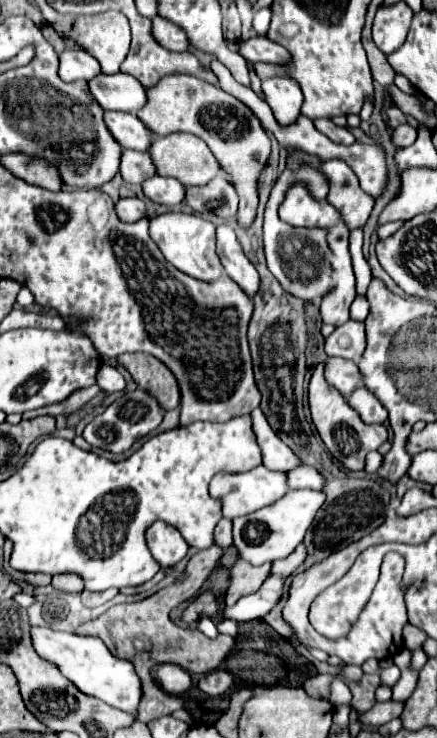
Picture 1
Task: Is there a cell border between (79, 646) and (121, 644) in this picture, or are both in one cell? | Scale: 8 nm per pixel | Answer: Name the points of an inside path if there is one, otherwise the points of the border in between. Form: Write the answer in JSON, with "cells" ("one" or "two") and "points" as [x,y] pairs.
{"cells":"two","points":[[76,632],[79,635],[100,637],[117,657],[132,660],[136,672],[142,681],[142,701],[138,708],[138,720]]}

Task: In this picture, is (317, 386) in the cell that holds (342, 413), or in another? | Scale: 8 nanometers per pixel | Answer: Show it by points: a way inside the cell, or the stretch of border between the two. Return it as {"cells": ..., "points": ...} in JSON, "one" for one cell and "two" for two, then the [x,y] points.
{"cells":"one","points":[[330,397]]}

